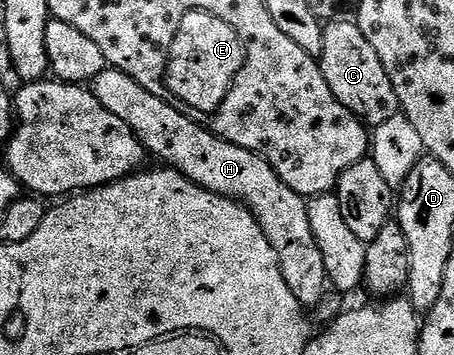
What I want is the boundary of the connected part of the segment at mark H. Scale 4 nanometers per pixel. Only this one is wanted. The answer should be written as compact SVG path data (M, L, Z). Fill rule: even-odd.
M103 69L101 75L94 79L93 92L105 111L113 111L117 119L129 123L150 156L152 153L160 157L164 166L175 169L202 189L245 206L257 219L261 231L265 231L265 239L269 239L273 251L277 251L281 275L285 275L289 291L293 291L305 307L322 304L329 293L329 278L321 247L310 227L308 202L297 195L297 191L285 187L268 161L253 151L245 151L245 147L237 147L210 133L205 125L193 123L193 119L181 115L177 107L169 107L169 103L165 103L165 99L157 99L157 95L149 95L141 83L116 69Z

